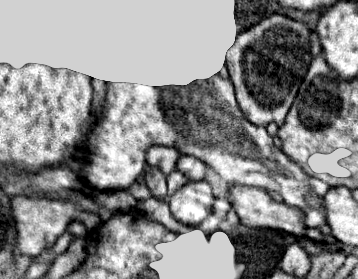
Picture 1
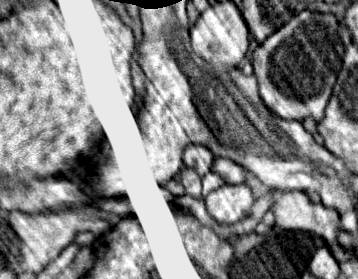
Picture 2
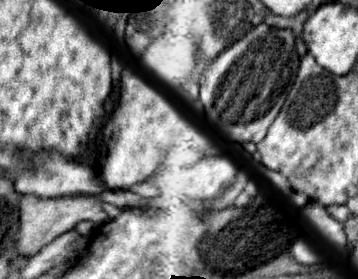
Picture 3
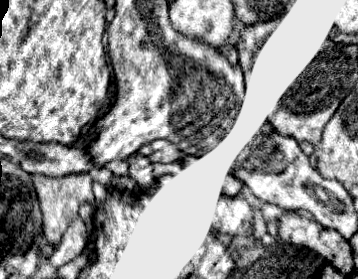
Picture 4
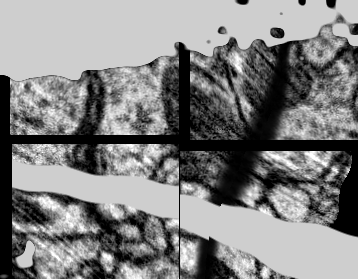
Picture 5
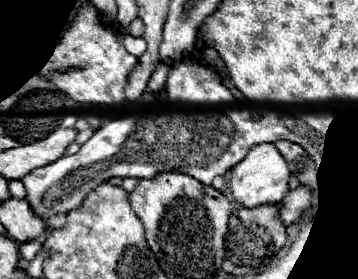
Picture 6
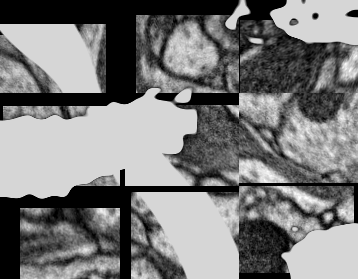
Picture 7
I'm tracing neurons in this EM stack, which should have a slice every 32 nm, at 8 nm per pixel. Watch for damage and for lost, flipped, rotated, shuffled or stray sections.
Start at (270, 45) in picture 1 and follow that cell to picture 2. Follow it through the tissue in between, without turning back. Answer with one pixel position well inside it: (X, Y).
(296, 68)

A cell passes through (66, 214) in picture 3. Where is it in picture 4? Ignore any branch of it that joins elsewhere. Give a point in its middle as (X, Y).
(57, 201)

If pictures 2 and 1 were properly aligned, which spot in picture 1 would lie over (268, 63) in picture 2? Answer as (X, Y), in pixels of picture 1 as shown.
(241, 65)

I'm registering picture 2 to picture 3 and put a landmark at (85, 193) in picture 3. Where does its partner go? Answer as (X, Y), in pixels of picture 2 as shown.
(77, 204)

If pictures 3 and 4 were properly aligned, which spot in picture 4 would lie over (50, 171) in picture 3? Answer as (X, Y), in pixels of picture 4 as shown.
(50, 157)

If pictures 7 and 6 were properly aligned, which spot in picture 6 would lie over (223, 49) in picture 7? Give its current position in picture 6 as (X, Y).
(242, 210)

